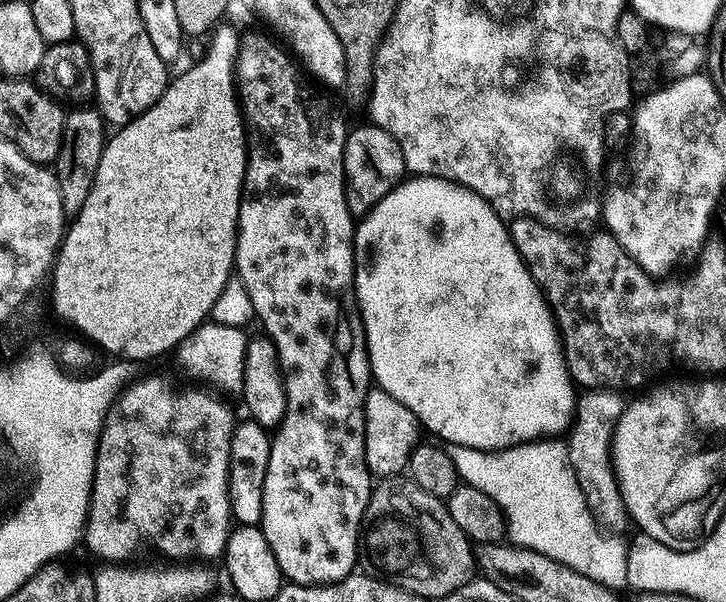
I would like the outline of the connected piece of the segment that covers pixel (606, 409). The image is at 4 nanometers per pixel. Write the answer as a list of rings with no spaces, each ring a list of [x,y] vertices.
[[[616,390],[585,391],[576,401],[566,443],[568,463],[578,478],[590,514],[607,535],[623,537],[624,531],[630,528],[630,517],[616,481],[616,469],[612,467],[612,435],[626,407],[625,401],[620,401],[620,395]]]

